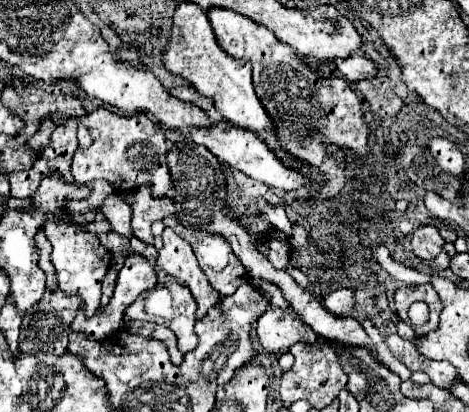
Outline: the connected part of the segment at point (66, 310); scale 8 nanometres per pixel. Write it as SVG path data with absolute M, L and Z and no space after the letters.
M43 228L37 230L35 236L37 248L39 248L39 268L45 272L47 278L47 288L45 288L45 296L23 316L23 324L21 324L21 336L19 336L19 352L25 354L37 354L37 352L49 352L55 356L61 356L67 350L67 336L71 334L71 322L75 318L75 312L81 304L81 300L77 296L65 296L55 280L55 270L53 264L49 260L51 254L51 244L47 242L47 236L43 234Z

